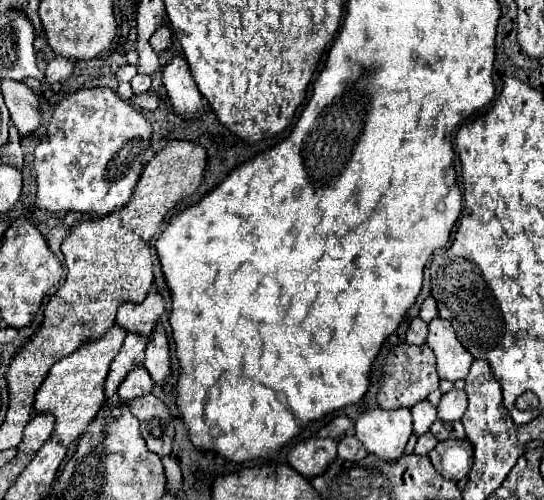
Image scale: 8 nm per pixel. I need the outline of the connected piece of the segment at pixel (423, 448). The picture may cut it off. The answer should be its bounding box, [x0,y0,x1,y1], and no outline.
[414,432,438,456]

